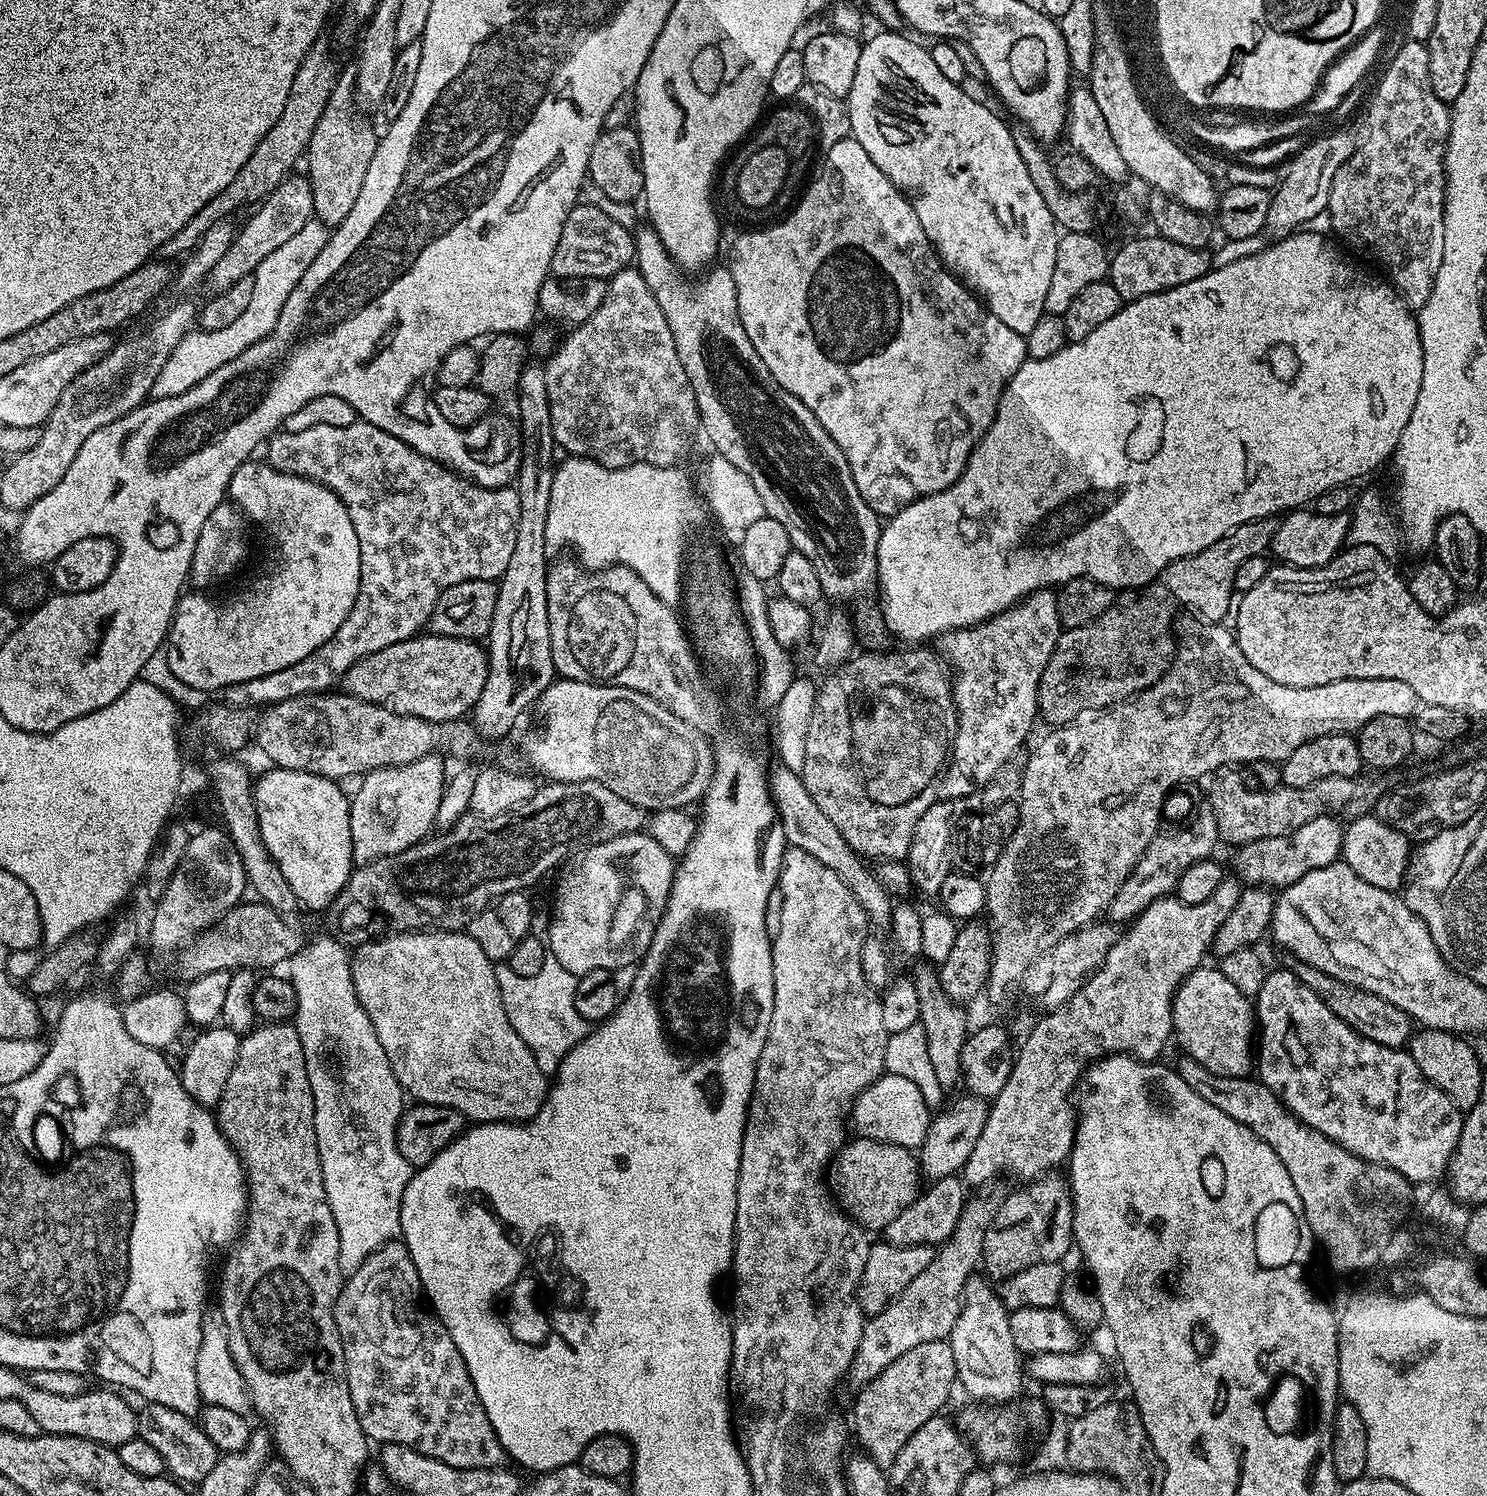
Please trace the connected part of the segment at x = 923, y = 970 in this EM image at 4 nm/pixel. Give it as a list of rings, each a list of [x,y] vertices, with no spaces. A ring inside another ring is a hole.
[[[923,962],[910,972],[911,979],[916,982],[918,1002],[920,1003],[920,1023],[924,1026],[924,1033],[930,1050],[930,1064],[934,1066],[934,1074],[938,1074],[941,1089],[947,1090],[955,1084],[961,1083],[960,1055],[962,1046],[968,1040],[970,1025],[963,1007],[957,1006],[944,990],[940,988],[940,977],[937,969],[931,963]]]

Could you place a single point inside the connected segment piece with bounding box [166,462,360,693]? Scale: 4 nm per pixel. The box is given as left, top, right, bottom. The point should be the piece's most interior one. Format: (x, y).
(298, 605)

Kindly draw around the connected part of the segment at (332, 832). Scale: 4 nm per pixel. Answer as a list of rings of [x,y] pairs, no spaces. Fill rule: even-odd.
[[[269,767],[269,772],[264,772],[254,784],[254,793],[256,796],[256,810],[258,812],[258,830],[262,834],[262,842],[266,846],[266,850],[271,854],[272,861],[278,866],[278,870],[282,870],[282,878],[286,878],[286,882],[290,882],[290,890],[294,890],[297,901],[301,905],[304,904],[308,908],[324,908],[331,909],[332,904],[336,900],[338,893],[348,885],[348,879],[352,877],[354,865],[352,863],[352,839],[350,838],[350,800],[339,787],[337,781],[320,777],[318,774],[306,773],[302,770],[284,769],[280,767]]]

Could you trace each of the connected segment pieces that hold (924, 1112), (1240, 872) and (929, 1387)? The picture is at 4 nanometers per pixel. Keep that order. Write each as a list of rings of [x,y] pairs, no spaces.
[[[882,1075],[852,1102],[851,1123],[856,1123],[857,1133],[872,1140],[881,1140],[887,1144],[897,1144],[903,1148],[919,1149],[926,1138],[930,1123],[929,1101],[924,1092],[910,1082],[910,1078]]]
[[[1335,815],[1319,816],[1306,826],[1298,826],[1290,834],[1274,838],[1262,838],[1258,842],[1239,845],[1235,849],[1236,857],[1232,864],[1236,867],[1235,875],[1248,886],[1267,886],[1273,890],[1283,890],[1288,885],[1298,882],[1310,870],[1330,866],[1341,859],[1340,847],[1344,841],[1345,825],[1336,821]]]
[[[935,1340],[934,1342],[922,1342],[920,1346],[914,1346],[912,1350],[906,1350],[900,1358],[894,1358],[877,1377],[869,1381],[865,1388],[855,1393],[856,1405],[852,1408],[852,1420],[854,1436],[860,1439],[860,1444],[866,1455],[876,1464],[891,1466],[894,1458],[898,1458],[898,1450],[906,1446],[906,1442],[932,1416],[941,1411],[940,1408],[948,1400],[952,1392],[952,1384],[957,1383],[956,1367],[954,1366],[954,1350],[948,1340]]]

